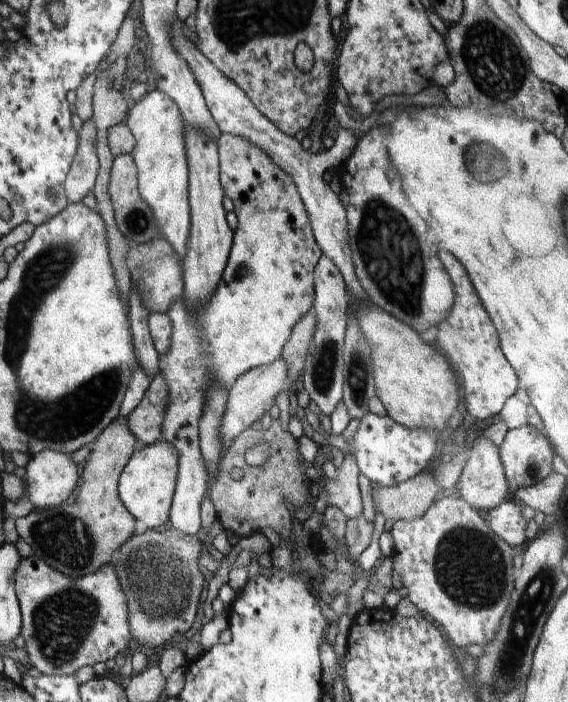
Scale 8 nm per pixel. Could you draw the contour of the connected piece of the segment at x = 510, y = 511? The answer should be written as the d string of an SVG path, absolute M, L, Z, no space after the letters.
M509 499L483 514L489 527L511 547L520 546L526 540L524 530L527 522L522 515L521 507L521 504Z

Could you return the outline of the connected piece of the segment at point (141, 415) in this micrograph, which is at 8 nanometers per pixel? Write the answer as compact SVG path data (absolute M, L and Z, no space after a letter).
M162 372L154 376L140 404L127 416L138 446L160 441L162 423L169 405L169 390Z

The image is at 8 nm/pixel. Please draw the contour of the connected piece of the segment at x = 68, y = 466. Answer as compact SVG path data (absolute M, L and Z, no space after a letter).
M50 449L30 455L25 469L26 497L37 510L66 503L80 478L78 465L69 455Z

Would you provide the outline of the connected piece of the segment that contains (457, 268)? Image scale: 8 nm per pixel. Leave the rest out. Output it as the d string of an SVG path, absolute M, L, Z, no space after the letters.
M446 250L438 252L438 258L442 260L446 272L450 274L454 285L455 301L449 316L438 324L438 336L435 346L450 361L456 372L461 389L461 405L474 418L496 418L497 414L505 407L505 402L516 394L521 388L521 382L515 370L506 360L501 349L501 344L490 322L488 312L484 310L474 286L470 284L470 278L462 264Z

